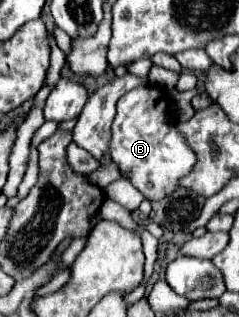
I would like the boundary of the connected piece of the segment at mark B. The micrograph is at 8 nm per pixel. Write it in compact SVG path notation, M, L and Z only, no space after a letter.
M154 85L136 87L120 97L118 113L112 125L112 159L120 165L122 177L128 177L132 185L150 201L158 201L176 191L178 179L196 163L194 151L174 127L174 117L168 113L168 103L172 103L170 93Z

